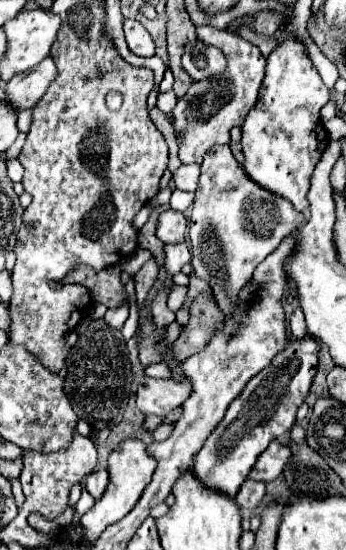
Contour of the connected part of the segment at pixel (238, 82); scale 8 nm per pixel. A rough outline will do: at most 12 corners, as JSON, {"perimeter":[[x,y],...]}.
{"perimeter":[[197,27],[227,69],[193,81],[173,109],[181,163],[231,141],[251,111],[265,57],[241,37]]}

